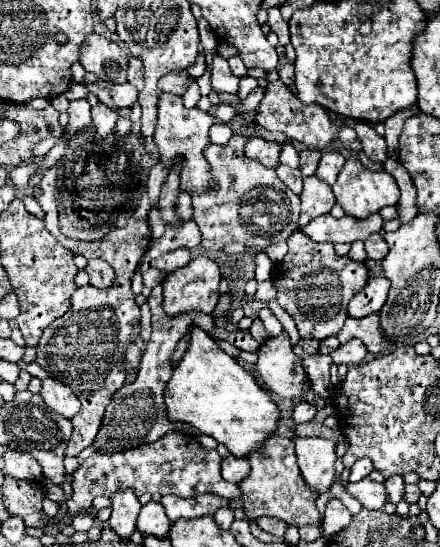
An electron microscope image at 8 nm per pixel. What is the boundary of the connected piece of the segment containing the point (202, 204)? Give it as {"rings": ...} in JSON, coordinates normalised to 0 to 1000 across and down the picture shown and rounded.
{"rings":[[[530,245],[511,267],[475,263],[466,271],[466,293],[475,296],[475,314],[489,340],[475,344],[475,351],[439,351],[439,399],[457,420],[457,453],[466,457],[507,461],[520,442],[584,453],[580,497],[584,512],[598,516],[611,508],[620,486],[616,475],[607,475],[602,453],[652,439],[675,420],[680,358],[648,344],[625,311],[557,289],[557,260],[561,252]]]}

